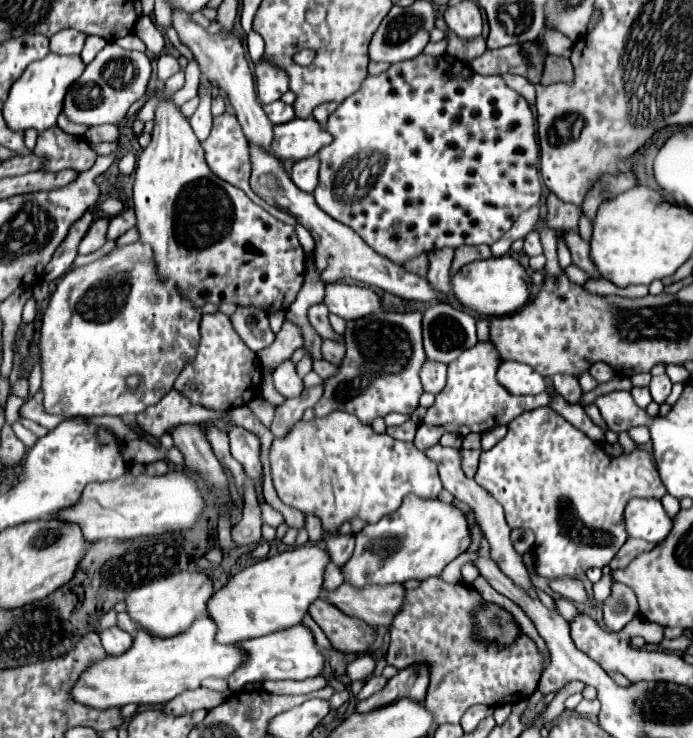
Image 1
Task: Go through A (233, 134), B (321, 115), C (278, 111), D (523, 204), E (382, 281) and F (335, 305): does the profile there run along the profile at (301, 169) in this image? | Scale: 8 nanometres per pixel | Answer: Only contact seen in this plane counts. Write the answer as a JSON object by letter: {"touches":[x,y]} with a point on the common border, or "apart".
{"A":"apart","B":"apart","C":"apart","D":{"touches":[318,172]},"E":{"touches":[296,185]},"F":"apart"}

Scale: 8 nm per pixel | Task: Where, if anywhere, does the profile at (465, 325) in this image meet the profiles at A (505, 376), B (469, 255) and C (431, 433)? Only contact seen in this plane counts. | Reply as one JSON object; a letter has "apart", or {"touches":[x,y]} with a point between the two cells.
{"A":"apart","B":"apart","C":{"touches":[463,352]}}

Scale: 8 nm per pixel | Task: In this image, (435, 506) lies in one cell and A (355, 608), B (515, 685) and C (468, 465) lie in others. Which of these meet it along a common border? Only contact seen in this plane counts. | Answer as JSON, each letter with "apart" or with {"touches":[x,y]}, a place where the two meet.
{"A":{"touches":[371,585]},"B":{"touches":[429,577]},"C":"apart"}

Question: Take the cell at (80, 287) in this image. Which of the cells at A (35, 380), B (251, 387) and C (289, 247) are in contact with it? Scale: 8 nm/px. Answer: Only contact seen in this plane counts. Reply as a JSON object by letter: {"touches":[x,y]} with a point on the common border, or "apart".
{"A":{"touches":[41,374]},"B":{"touches":[195,352]},"C":{"touches":[162,281]}}

